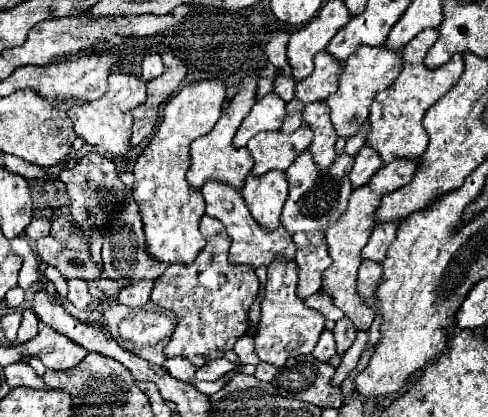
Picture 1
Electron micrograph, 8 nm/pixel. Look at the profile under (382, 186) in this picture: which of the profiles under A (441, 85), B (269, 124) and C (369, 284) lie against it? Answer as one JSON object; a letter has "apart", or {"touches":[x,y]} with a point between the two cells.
{"A":{"touches":[400,158]},"B":"apart","C":{"touches":[356,288]}}

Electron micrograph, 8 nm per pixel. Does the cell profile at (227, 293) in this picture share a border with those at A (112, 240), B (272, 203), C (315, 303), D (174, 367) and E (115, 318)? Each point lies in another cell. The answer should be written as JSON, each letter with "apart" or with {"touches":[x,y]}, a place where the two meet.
{"A":{"touches":[160,274]},"B":"apart","C":"apart","D":{"touches":[185,358]},"E":{"touches":[165,346]}}

